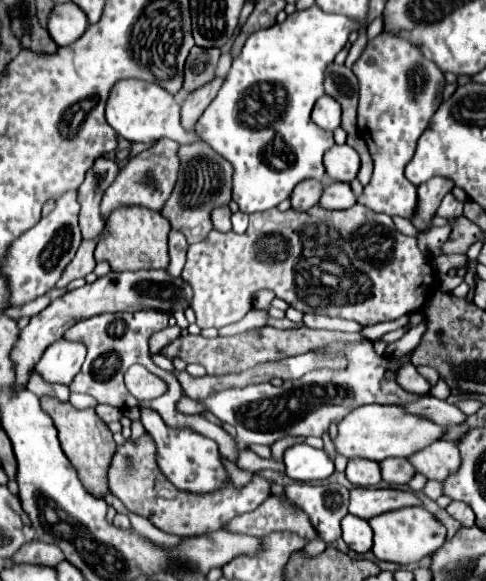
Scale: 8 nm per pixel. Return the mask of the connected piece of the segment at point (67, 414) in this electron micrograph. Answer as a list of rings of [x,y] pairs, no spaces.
[[[42,398],[40,406],[52,418],[52,422],[54,422],[54,426],[58,430],[58,440],[60,440],[62,452],[66,454],[70,464],[76,468],[78,478],[84,484],[84,488],[92,496],[104,498],[108,494],[108,476],[106,474],[108,474],[110,462],[112,462],[114,454],[116,454],[116,442],[112,438],[112,432],[104,424],[104,420],[98,418],[94,408],[76,410],[72,404],[62,404],[62,402],[54,400],[54,398]]]

